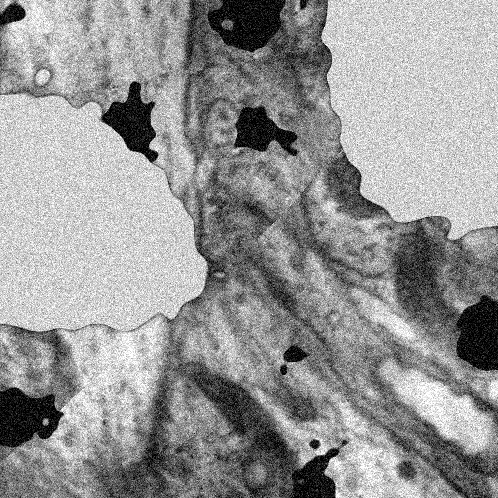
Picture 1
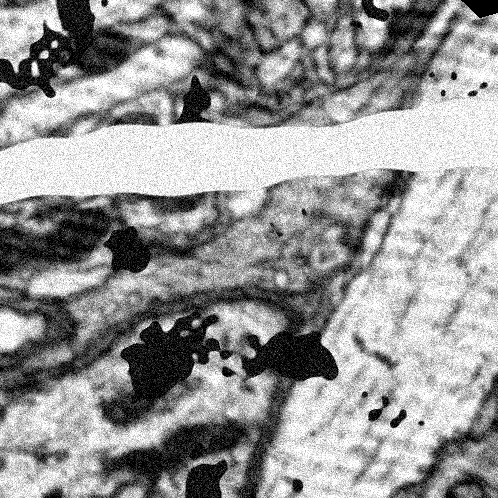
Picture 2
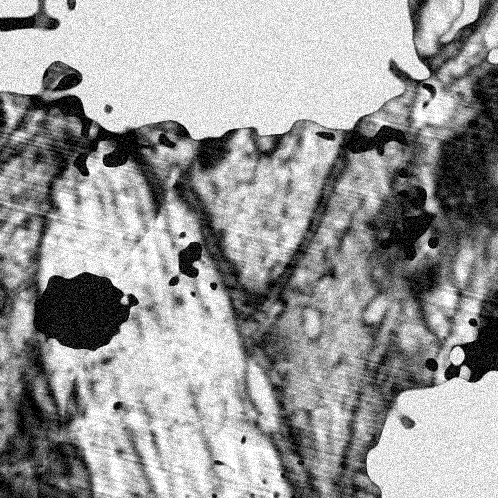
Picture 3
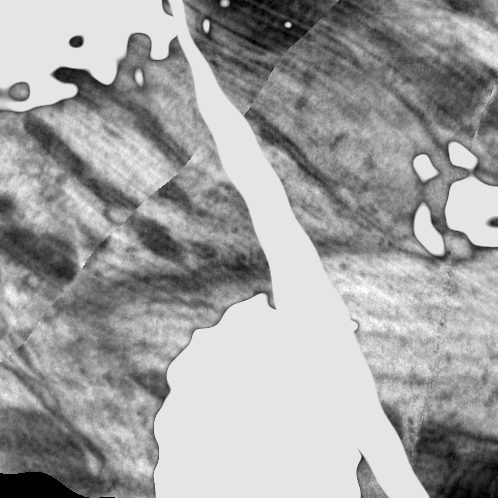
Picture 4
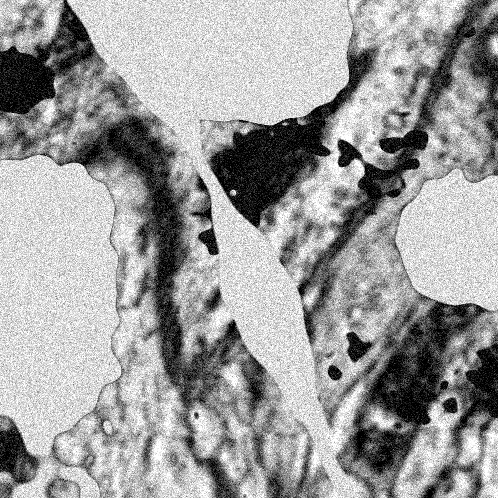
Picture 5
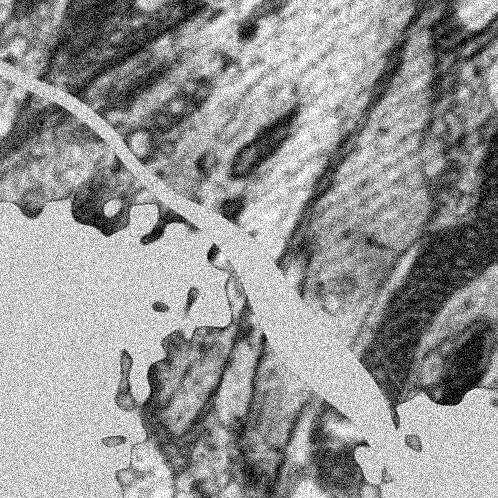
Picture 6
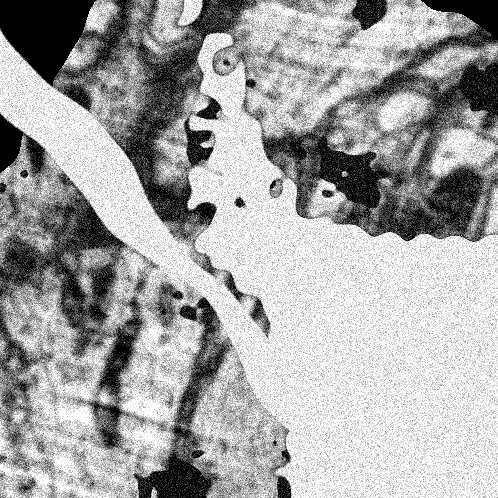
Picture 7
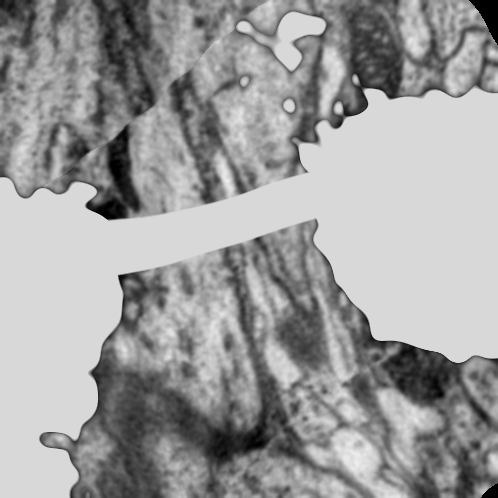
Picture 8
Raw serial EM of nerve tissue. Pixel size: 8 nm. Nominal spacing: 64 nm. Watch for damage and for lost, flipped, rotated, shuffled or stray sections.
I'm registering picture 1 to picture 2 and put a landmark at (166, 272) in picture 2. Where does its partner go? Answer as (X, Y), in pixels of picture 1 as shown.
(321, 275)

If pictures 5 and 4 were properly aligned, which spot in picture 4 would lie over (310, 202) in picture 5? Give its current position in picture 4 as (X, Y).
(211, 185)

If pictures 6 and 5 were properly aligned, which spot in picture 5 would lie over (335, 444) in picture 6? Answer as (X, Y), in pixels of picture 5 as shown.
(376, 429)

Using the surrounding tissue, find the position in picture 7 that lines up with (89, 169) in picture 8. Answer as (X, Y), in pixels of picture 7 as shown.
(81, 358)

